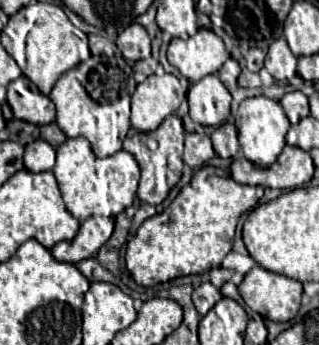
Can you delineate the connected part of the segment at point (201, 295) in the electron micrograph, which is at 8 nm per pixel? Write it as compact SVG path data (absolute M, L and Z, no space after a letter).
M202 283L202 285L198 285L196 289L194 289L194 293L192 293L192 301L194 301L194 305L196 305L196 309L198 309L198 313L204 317L218 301L222 299L222 295L220 295L220 291L212 285L212 283Z

